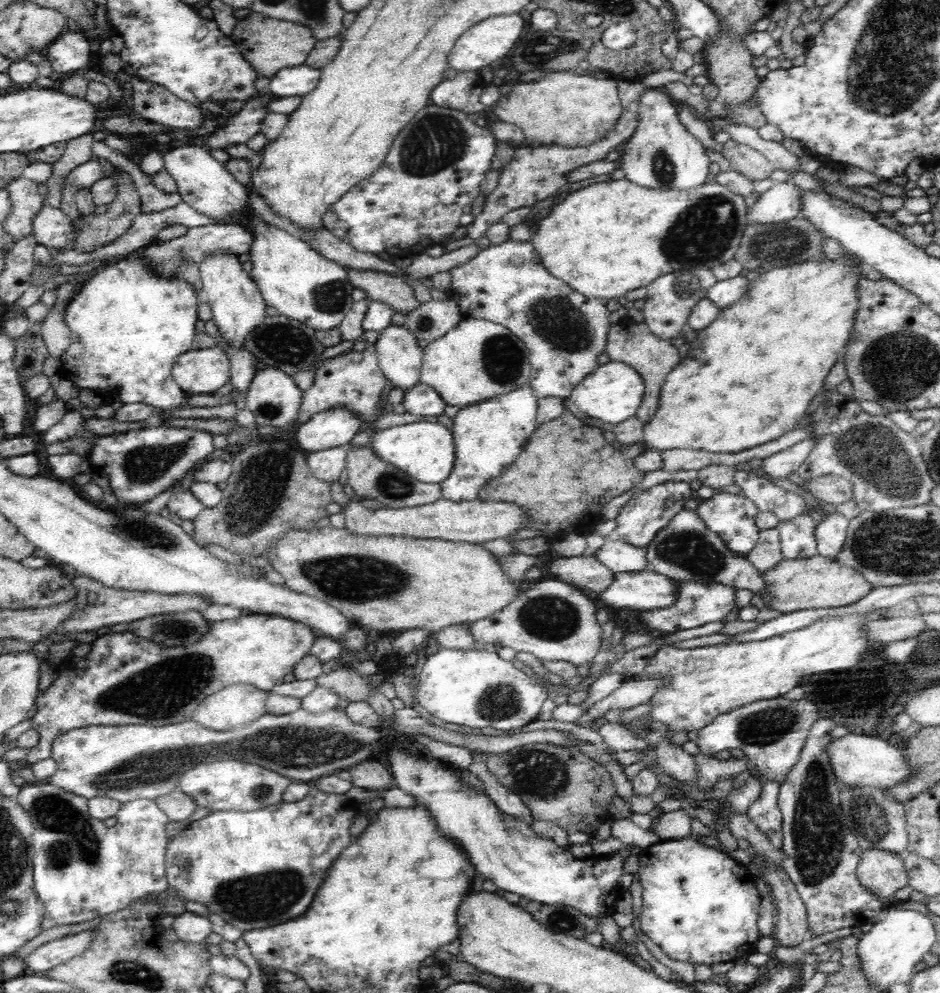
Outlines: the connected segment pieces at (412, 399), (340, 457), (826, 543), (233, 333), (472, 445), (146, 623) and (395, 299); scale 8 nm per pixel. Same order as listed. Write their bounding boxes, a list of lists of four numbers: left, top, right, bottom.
[[400,383,446,417],[308,447,347,483],[816,511,849,558],[199,249,267,348],[440,381,539,502],[128,609,210,647],[346,268,421,315]]

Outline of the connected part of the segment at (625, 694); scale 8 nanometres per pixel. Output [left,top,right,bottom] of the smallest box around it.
[574,678,662,727]

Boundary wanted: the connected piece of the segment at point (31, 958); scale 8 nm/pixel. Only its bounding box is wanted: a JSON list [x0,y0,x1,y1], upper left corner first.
[22,930,93,974]

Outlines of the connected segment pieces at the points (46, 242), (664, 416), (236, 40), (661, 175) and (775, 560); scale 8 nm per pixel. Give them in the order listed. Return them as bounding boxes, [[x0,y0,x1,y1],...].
[[32,203,78,249],[641,252,865,454],[230,11,318,78],[621,89,712,190],[748,528,783,574]]

